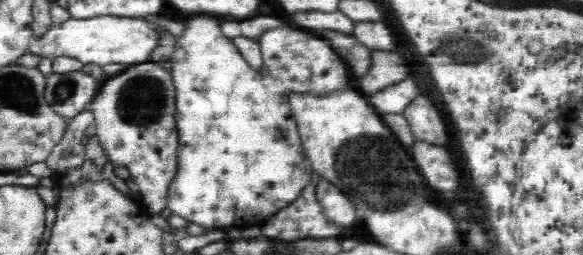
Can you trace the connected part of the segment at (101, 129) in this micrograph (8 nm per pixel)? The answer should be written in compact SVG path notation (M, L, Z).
M148 61L129 65L124 74L115 74L101 83L98 94L90 102L99 144L115 167L128 170L139 188L139 201L151 216L160 215L166 208L168 187L178 174L175 94L168 66Z

